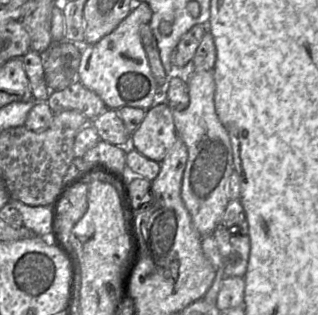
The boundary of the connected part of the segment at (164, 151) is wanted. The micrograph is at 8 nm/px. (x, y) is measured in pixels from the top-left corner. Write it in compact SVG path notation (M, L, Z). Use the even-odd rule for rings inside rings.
M166 101L146 110L144 120L132 133L130 146L145 157L161 163L177 140L174 117Z

